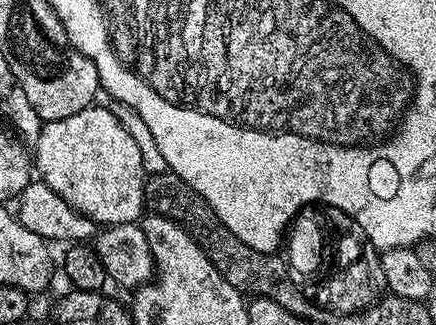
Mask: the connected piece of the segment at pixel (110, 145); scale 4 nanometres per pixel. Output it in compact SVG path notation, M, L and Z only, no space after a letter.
M96 106L89 107L63 120L46 122L41 127L35 149L35 170L40 181L46 182L52 190L59 192L71 208L87 216L98 227L118 226L137 222L146 209L145 184L147 167L143 164L141 152L128 130L111 111Z

